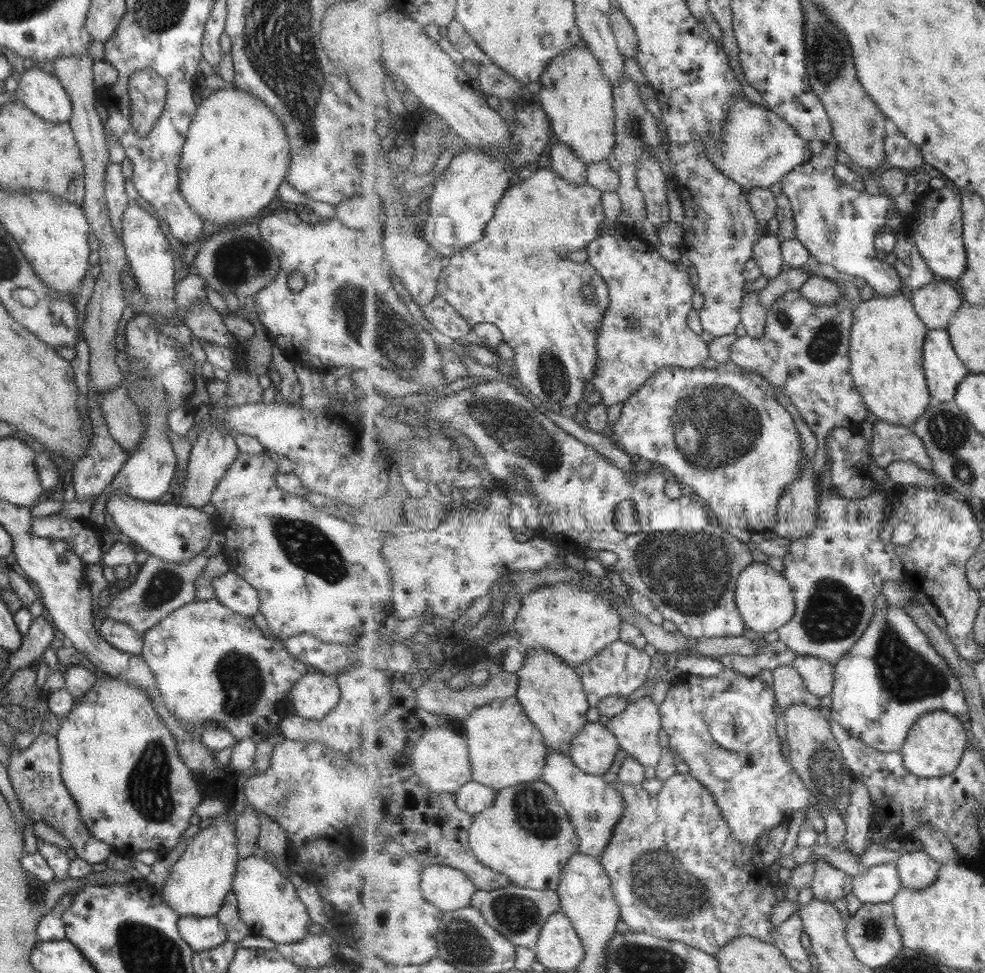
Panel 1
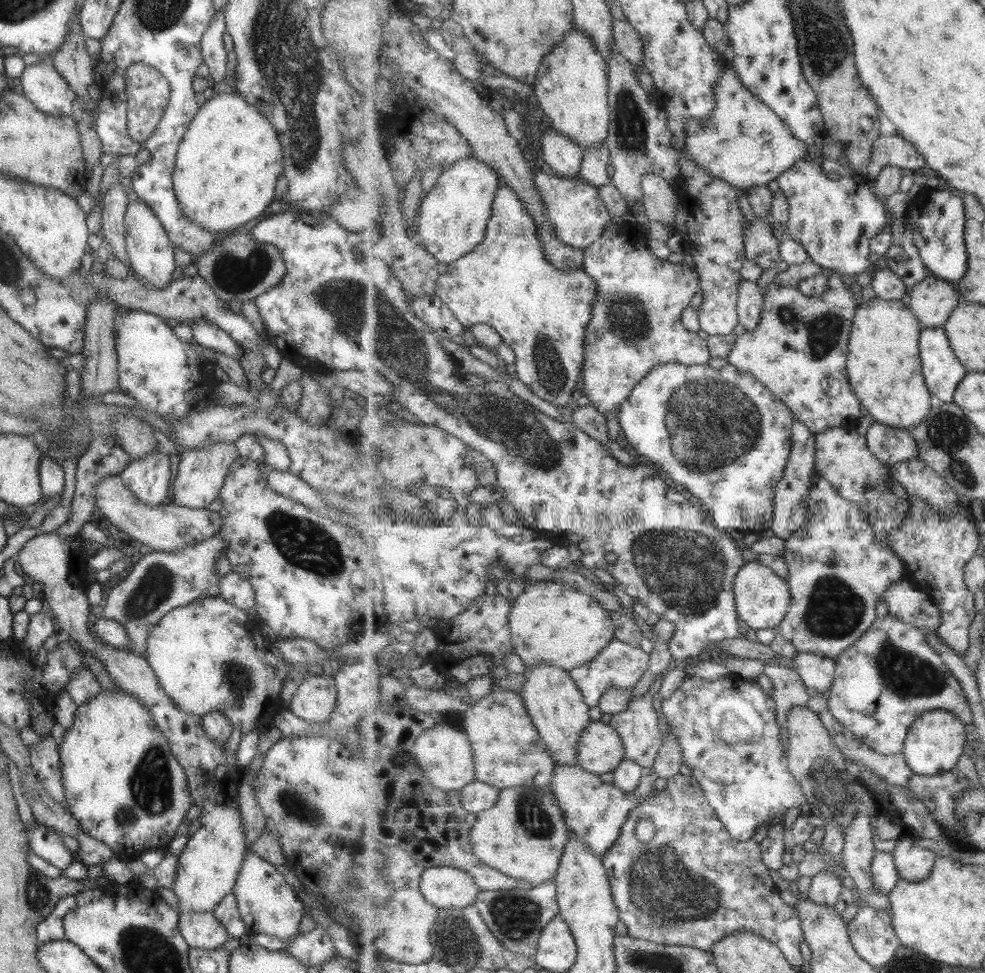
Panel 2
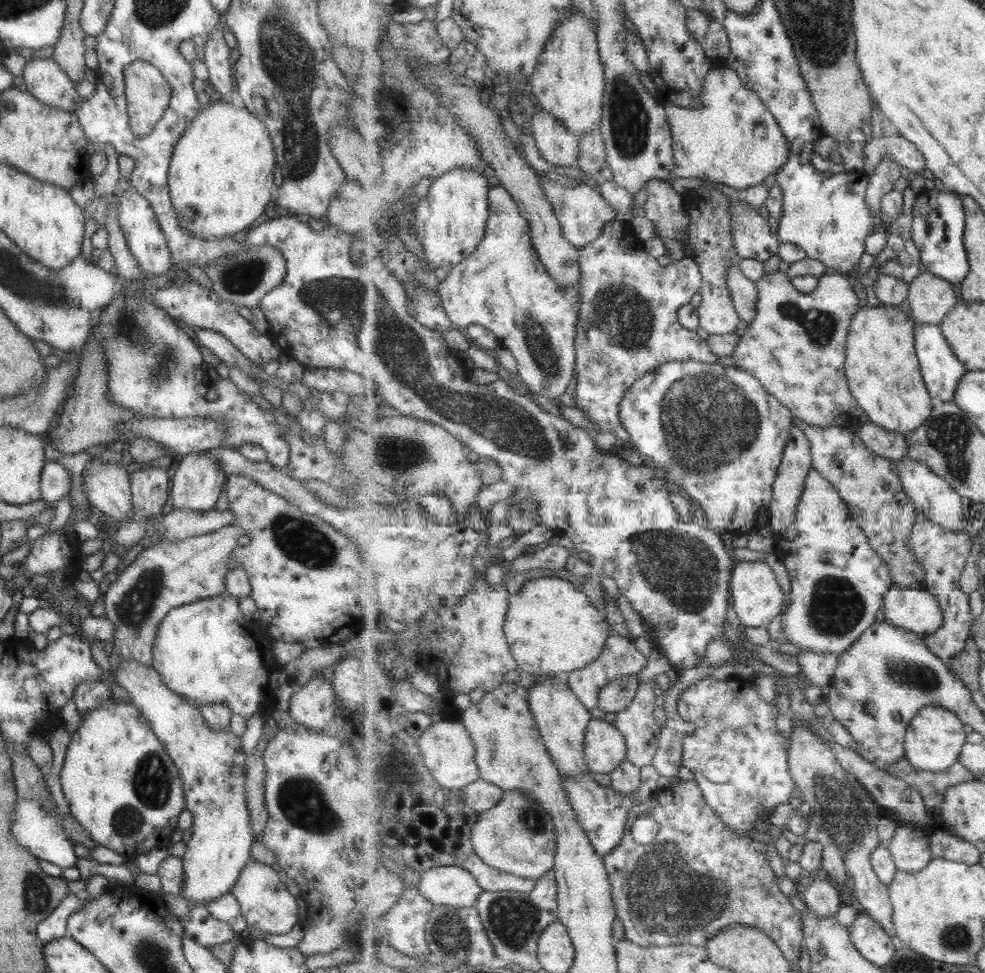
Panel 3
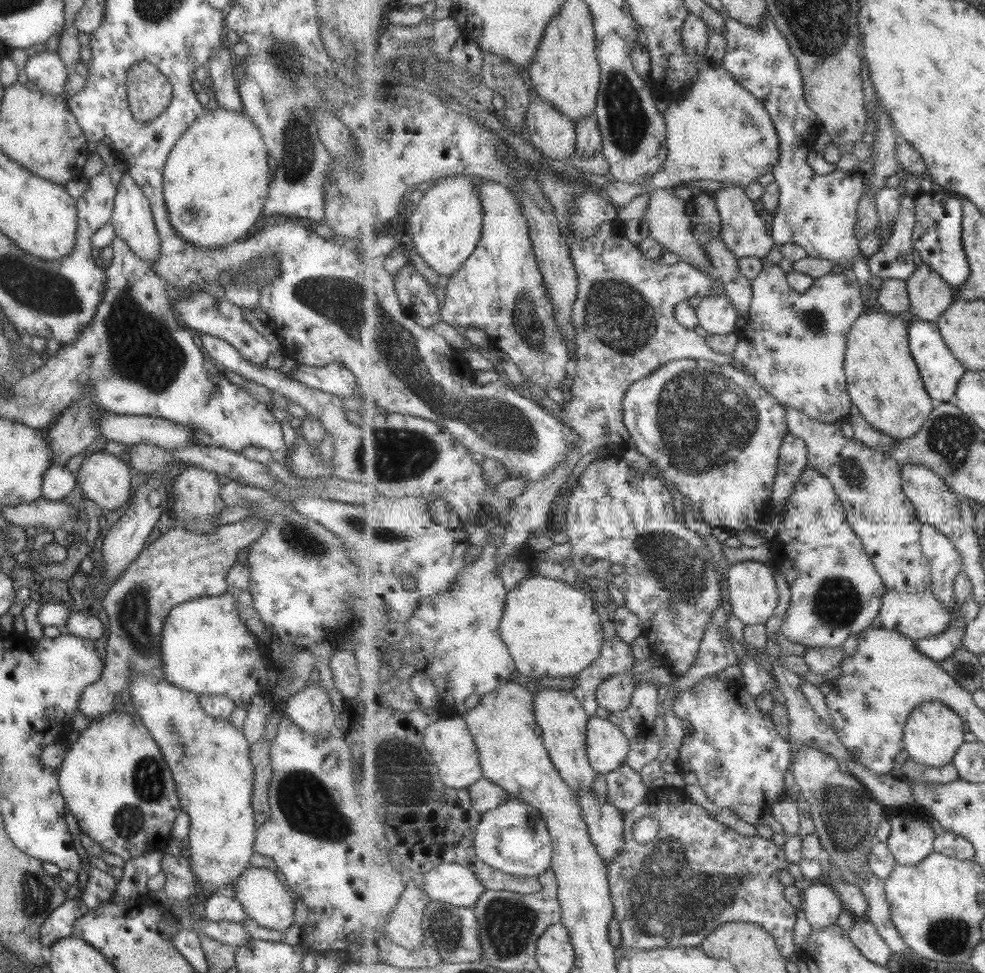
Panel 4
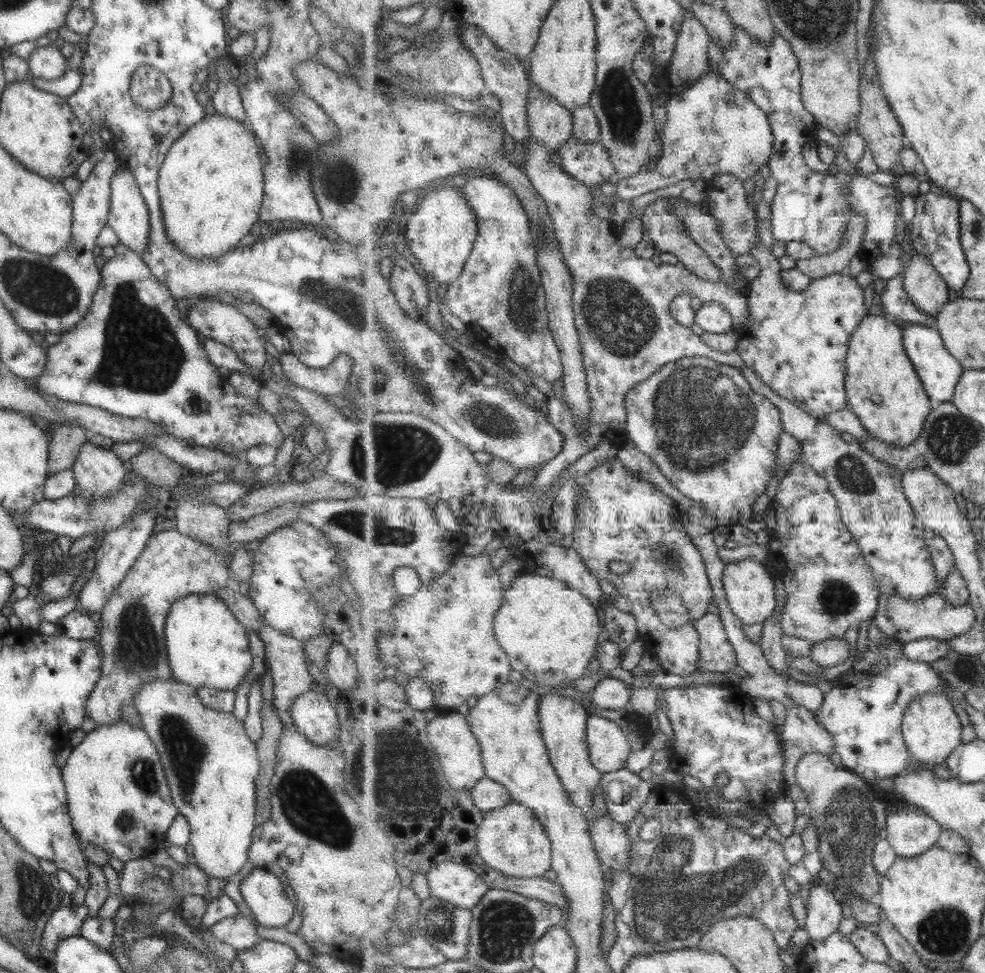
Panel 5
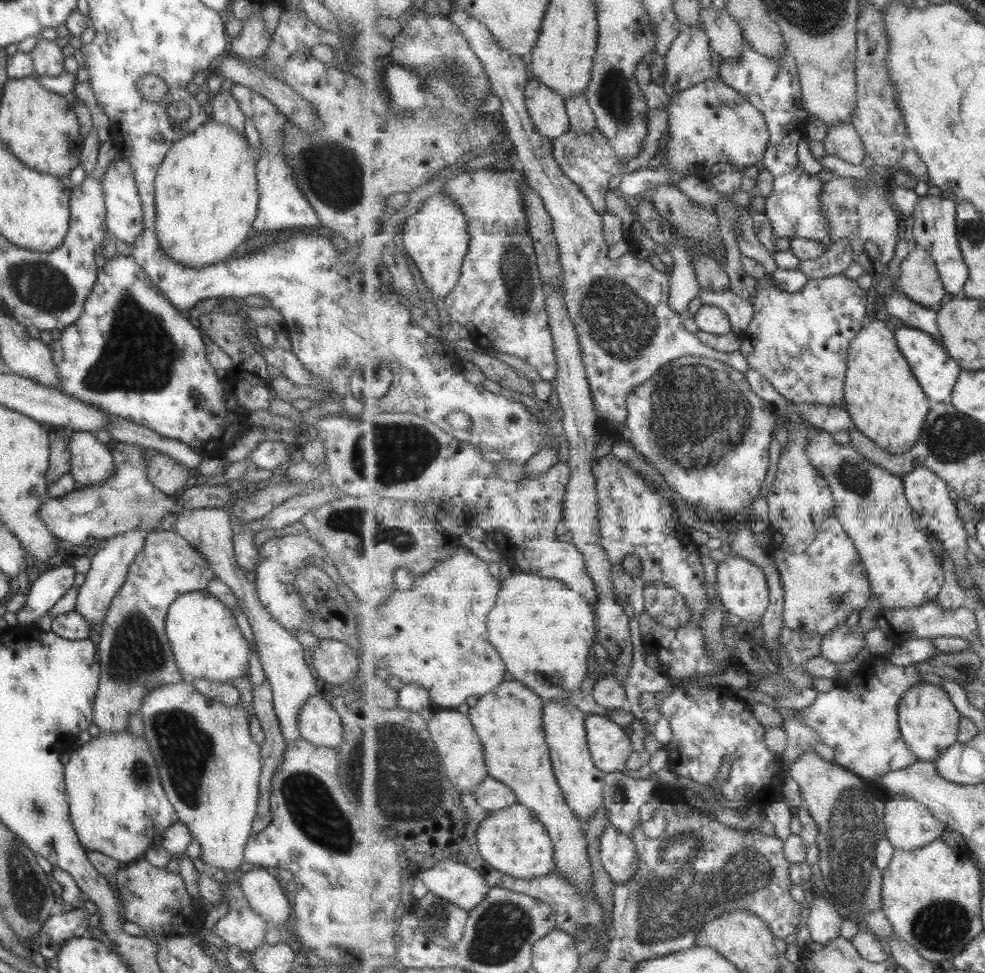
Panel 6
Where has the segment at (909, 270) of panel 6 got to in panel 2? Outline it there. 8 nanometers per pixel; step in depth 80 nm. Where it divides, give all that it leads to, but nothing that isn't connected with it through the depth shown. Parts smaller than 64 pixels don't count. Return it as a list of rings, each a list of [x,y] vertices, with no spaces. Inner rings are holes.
[[[929,274],[910,290],[909,306],[925,327],[942,327],[961,302],[959,290],[935,274]]]

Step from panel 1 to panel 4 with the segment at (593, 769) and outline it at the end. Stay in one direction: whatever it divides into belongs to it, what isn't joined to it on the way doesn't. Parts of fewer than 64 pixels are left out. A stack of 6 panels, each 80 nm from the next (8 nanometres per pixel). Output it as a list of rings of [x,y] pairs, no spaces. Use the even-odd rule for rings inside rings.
[[[591,716],[586,743],[591,766],[594,766],[599,774],[605,776],[627,763],[630,739],[621,726],[616,726],[605,718]]]

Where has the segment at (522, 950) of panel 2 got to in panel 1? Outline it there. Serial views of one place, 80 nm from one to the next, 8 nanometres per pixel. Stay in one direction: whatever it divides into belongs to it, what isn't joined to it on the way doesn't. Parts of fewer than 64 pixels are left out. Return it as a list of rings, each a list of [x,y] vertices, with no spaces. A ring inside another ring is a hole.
[[[513,884],[497,890],[477,890],[472,900],[472,907],[481,912],[491,927],[507,937],[515,947],[526,947],[533,951],[537,949],[547,919],[560,911],[560,906],[558,891],[535,890]]]

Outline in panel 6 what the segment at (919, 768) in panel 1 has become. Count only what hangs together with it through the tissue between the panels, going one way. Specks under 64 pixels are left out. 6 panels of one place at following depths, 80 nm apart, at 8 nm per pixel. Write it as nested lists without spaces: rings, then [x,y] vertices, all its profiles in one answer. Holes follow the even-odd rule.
[[[935,679],[925,680],[909,689],[903,694],[898,708],[903,740],[919,760],[937,762],[938,758],[958,741],[962,717],[949,699],[949,694]]]

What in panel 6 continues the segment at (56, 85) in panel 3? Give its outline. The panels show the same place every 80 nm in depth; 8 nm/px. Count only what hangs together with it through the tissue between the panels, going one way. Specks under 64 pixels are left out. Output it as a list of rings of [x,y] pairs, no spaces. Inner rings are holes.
[[[38,37],[37,42],[30,50],[34,76],[57,76],[63,71],[64,61],[61,48],[55,41]]]

